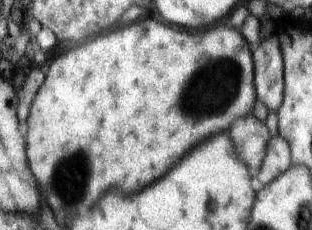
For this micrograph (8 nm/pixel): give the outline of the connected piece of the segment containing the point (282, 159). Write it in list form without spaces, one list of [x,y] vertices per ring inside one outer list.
[[[281,136],[271,137],[267,143],[265,158],[260,171],[256,174],[256,181],[267,186],[291,166],[292,154],[286,138]]]

